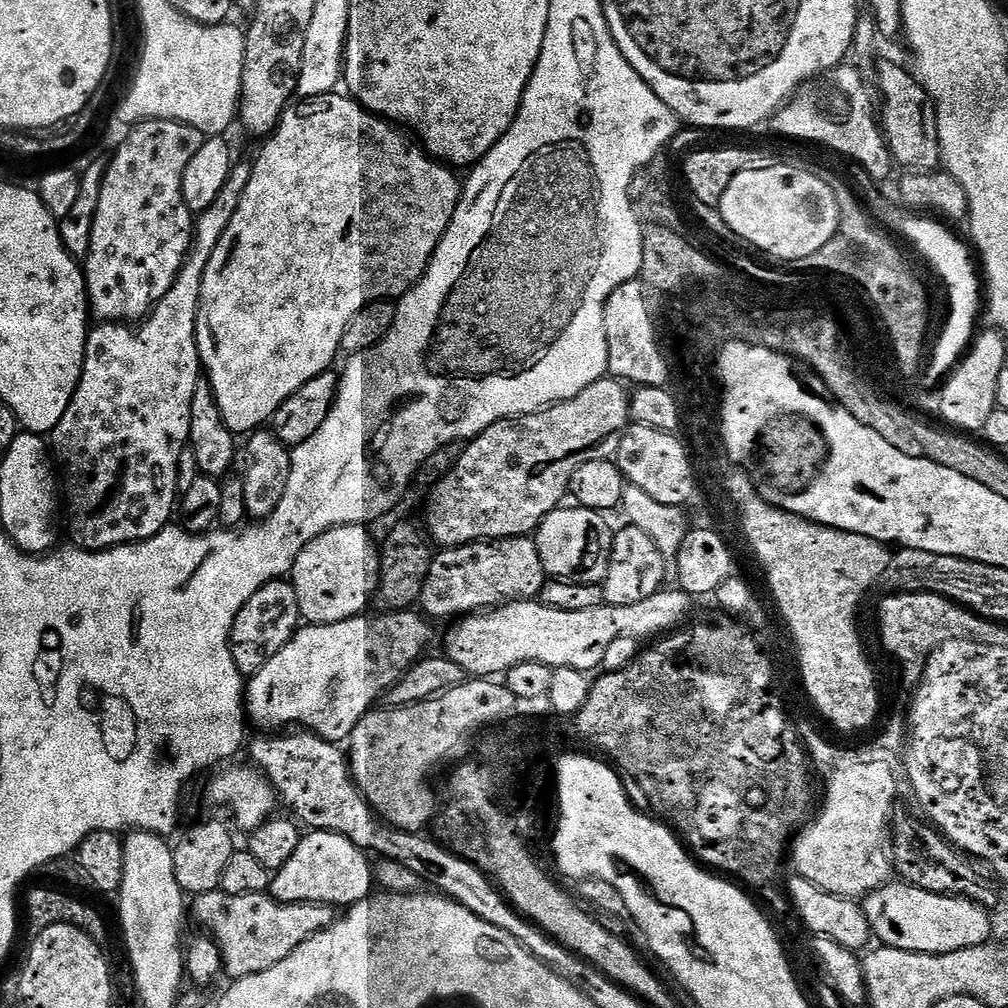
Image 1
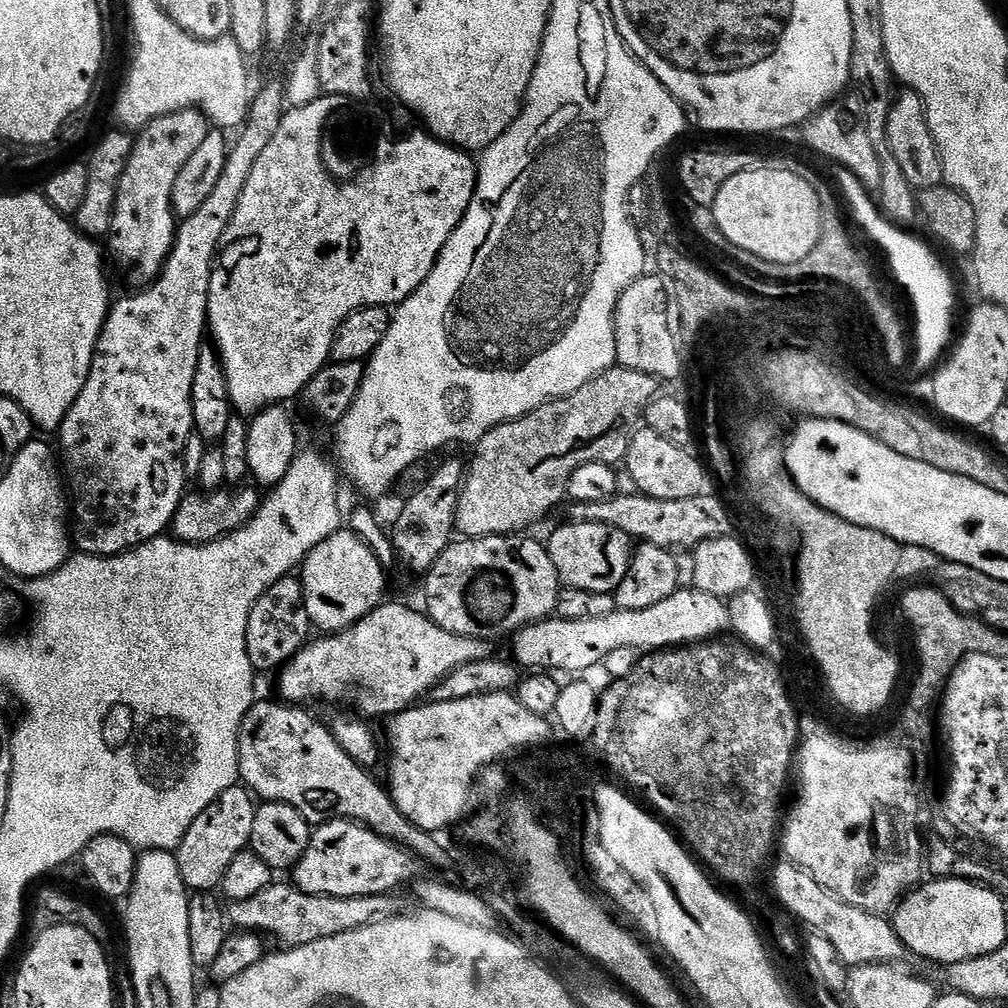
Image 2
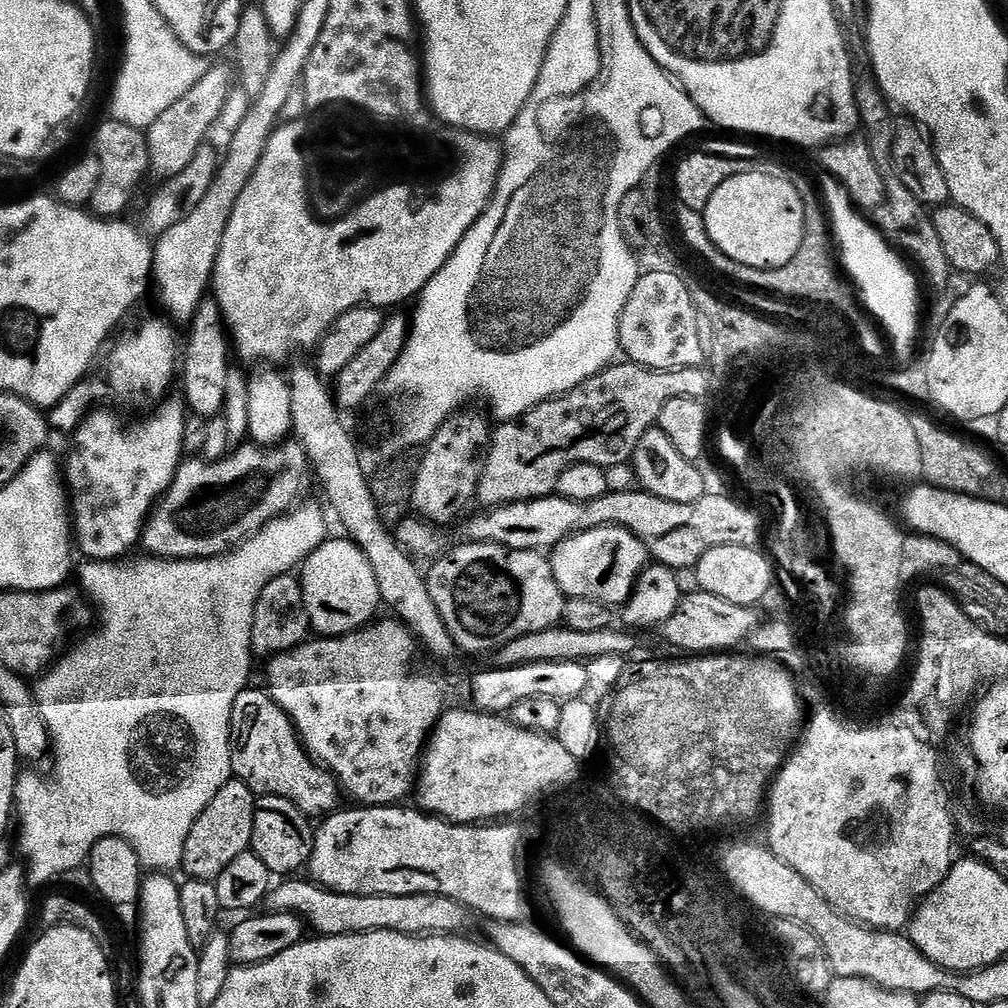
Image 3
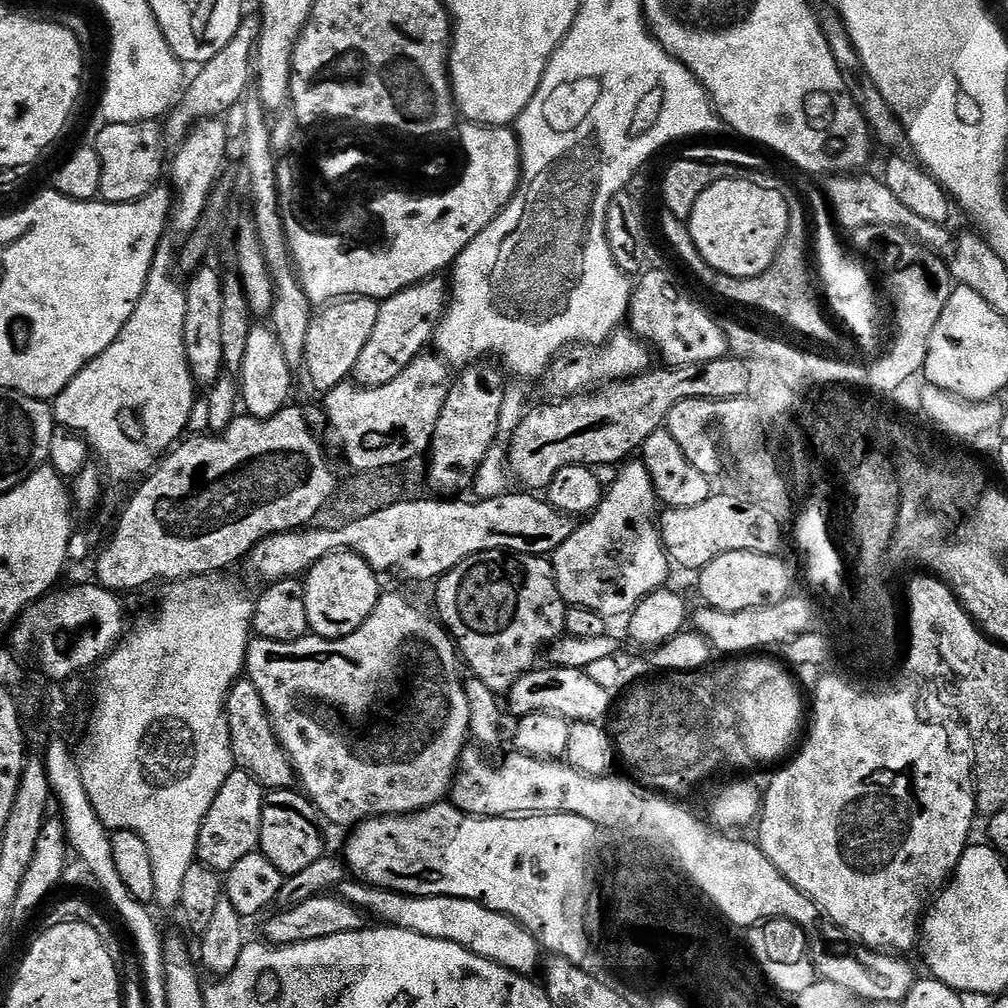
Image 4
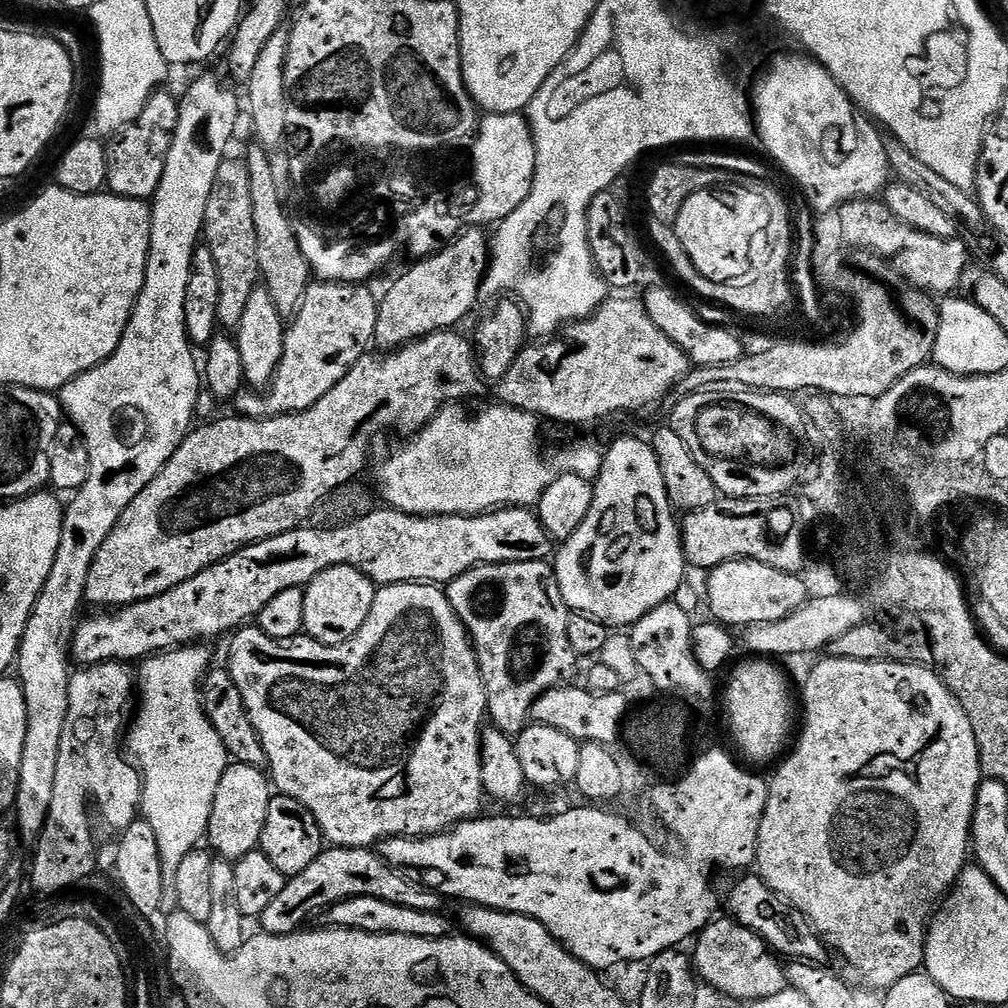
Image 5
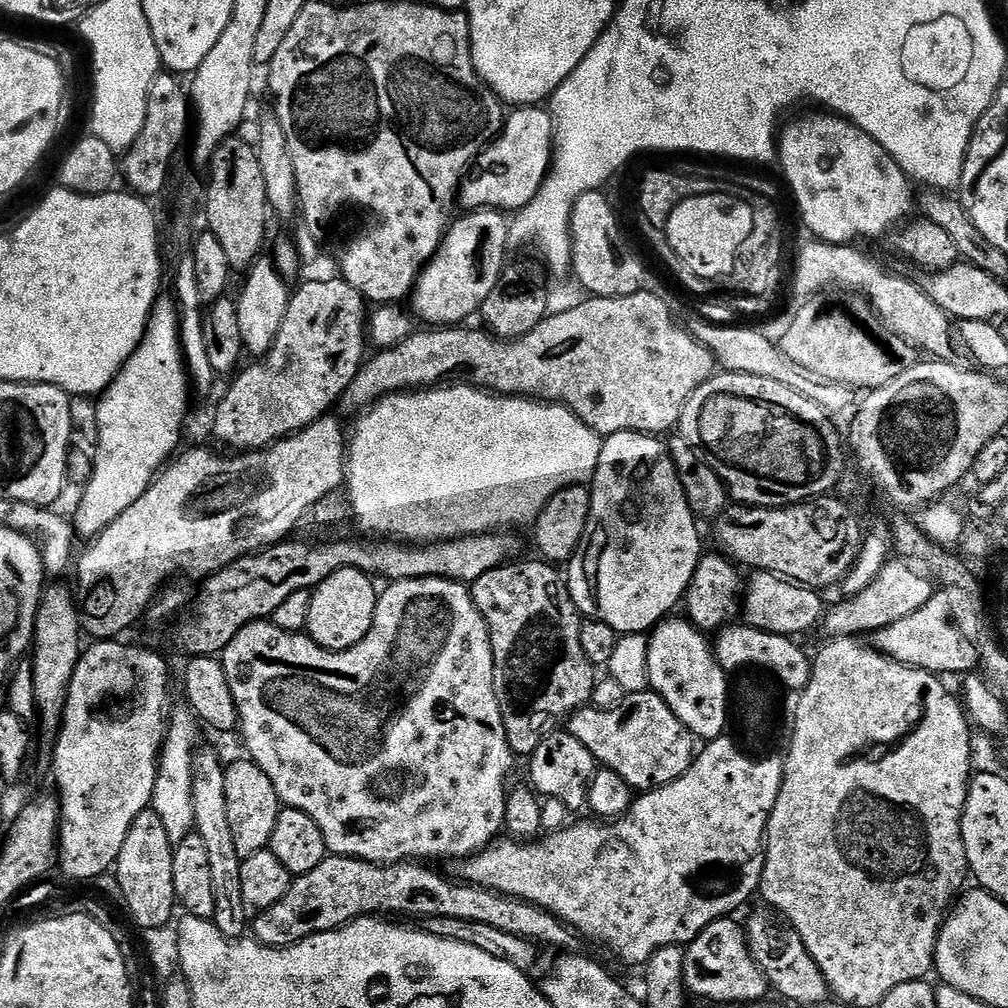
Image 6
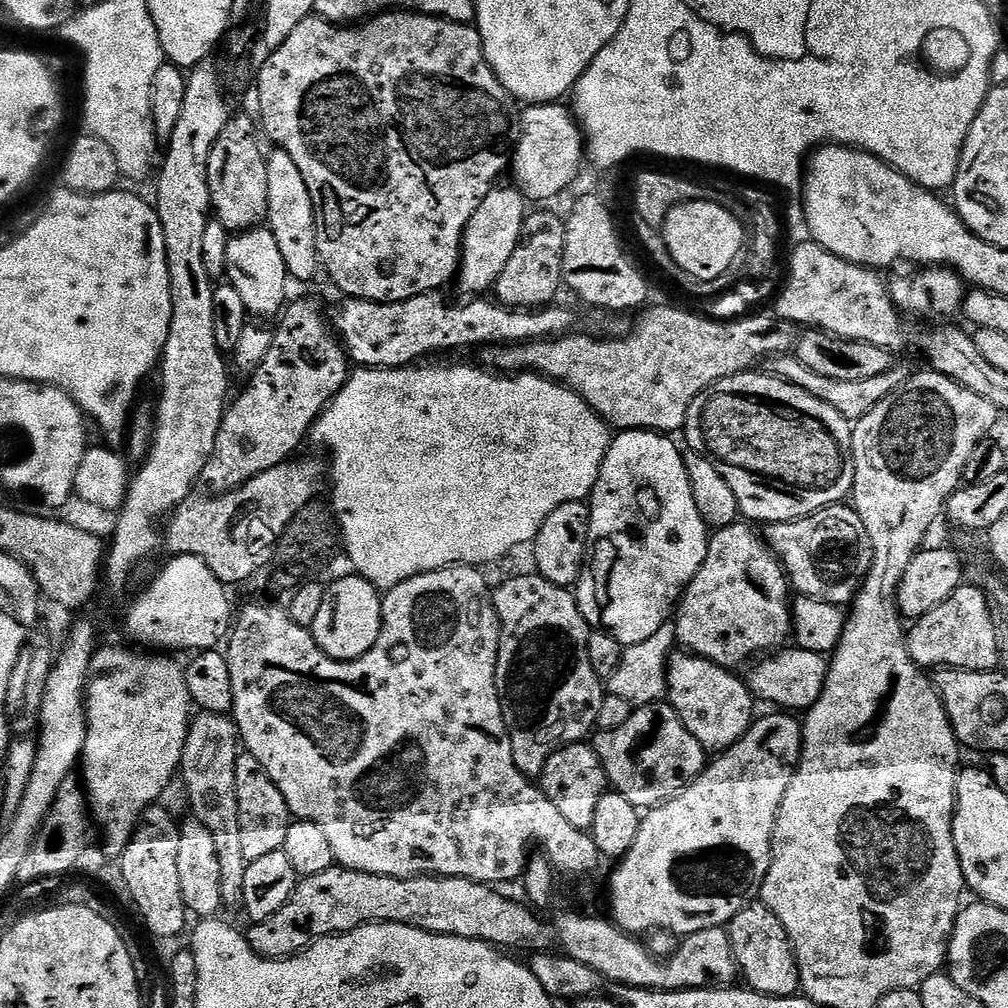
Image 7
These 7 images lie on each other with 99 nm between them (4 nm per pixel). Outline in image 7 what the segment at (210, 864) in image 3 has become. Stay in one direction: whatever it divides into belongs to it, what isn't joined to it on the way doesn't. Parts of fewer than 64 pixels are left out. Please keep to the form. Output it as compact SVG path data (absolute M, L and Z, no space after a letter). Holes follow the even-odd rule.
M247 750L241 751L234 766L234 782L238 794L238 826L242 834L242 854L247 860L263 858L283 849L286 830L290 823L290 813L286 798L274 786L271 778L262 770L262 762L251 756Z

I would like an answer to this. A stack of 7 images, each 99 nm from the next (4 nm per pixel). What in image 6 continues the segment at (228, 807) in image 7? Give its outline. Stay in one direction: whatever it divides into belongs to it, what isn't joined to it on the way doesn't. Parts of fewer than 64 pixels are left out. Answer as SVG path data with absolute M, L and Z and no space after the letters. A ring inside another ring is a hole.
M201 747L199 749L196 764L192 767L192 797L194 798L194 828L195 831L202 838L202 842L206 846L206 854L210 858L210 875L214 881L214 914L212 915L212 923L218 926L218 930L228 940L239 940L249 931L250 918L246 914L246 906L242 902L242 858L238 854L238 849L234 846L234 836L230 834L230 816L226 814L226 778L224 777L224 769L226 767L225 761L220 761L220 756L212 748Z

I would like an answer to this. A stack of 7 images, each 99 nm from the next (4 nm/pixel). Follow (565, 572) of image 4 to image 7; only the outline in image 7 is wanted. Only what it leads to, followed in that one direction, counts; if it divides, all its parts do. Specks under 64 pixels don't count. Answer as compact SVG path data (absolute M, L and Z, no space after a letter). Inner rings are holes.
M621 431L609 444L604 461L596 473L596 484L592 487L588 513L588 545L584 551L584 565L580 567L580 578L574 585L574 595L577 602L580 603L580 612L584 615L585 622L593 629L610 633L619 644L625 646L644 642L657 633L658 629L669 619L674 601L683 592L684 587L692 581L694 574L698 574L698 566L702 566L702 562L706 558L710 529L705 524L702 514L698 514L698 506L694 506L694 494L690 490L690 478L686 474L684 465L684 452L681 449L676 449L676 444L672 440L675 439L671 435L658 432Z

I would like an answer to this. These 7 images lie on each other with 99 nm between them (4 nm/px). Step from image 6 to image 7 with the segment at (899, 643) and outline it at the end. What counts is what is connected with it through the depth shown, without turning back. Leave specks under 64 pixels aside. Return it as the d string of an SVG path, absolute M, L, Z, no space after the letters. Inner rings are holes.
M971 582L961 583L959 588L950 594L944 602L934 606L925 616L919 617L916 624L907 629L906 643L912 661L925 670L939 670L942 668L961 668L971 672L994 672L1000 668L1000 651L998 638L994 638L994 622L988 609L988 603L981 588Z

